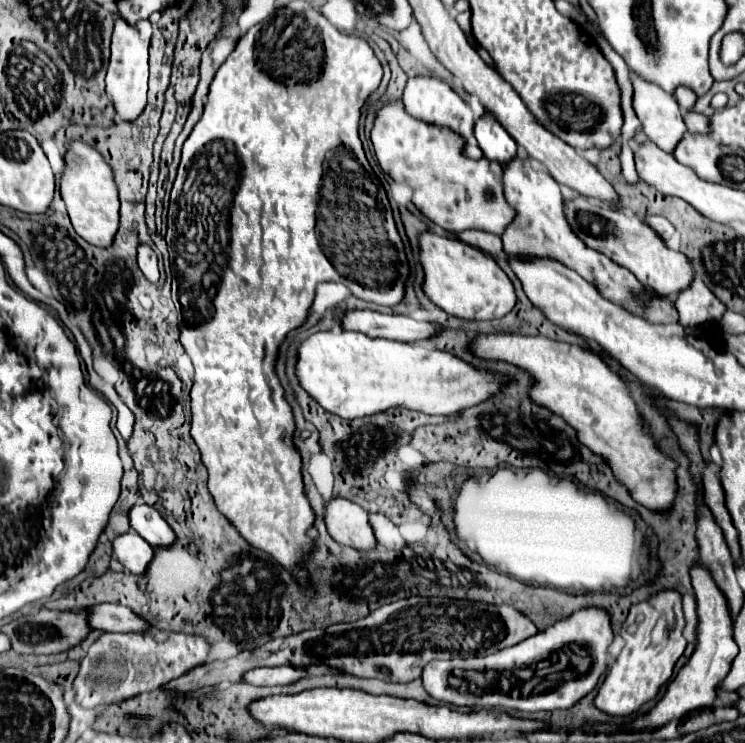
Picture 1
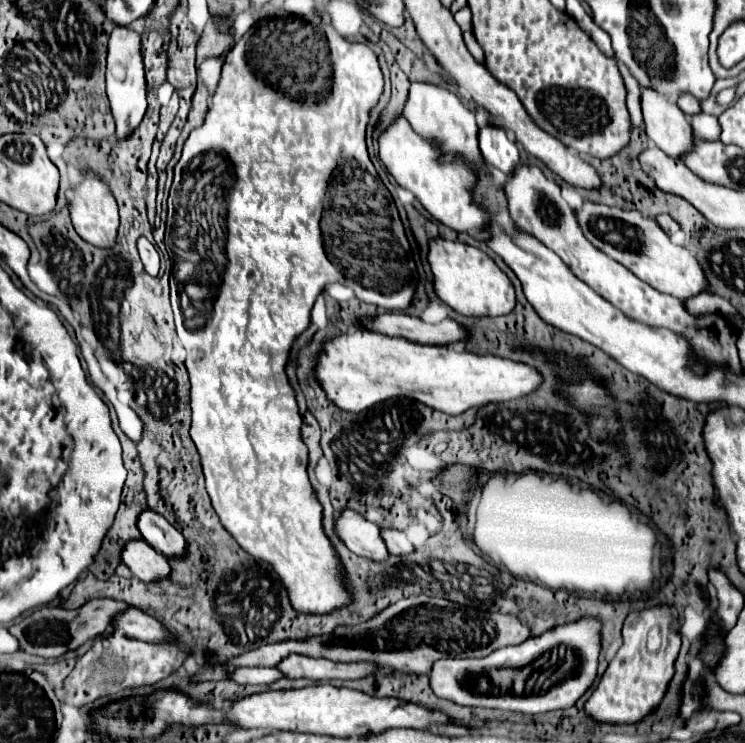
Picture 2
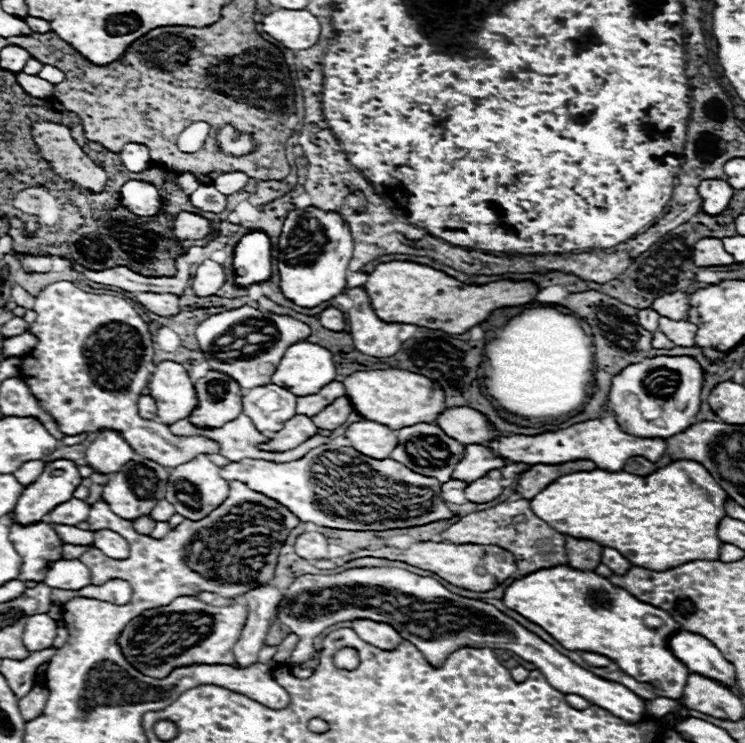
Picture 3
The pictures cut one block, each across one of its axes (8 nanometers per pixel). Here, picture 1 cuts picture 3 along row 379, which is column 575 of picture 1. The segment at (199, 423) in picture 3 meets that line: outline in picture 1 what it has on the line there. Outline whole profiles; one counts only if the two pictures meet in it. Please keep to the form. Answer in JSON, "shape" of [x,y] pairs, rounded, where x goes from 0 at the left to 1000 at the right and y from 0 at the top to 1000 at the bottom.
{"shape":[[[784,264],[760,272],[760,291],[768,310],[797,336],[813,342],[827,355],[843,361],[864,385],[875,388],[889,398],[910,398],[915,390],[926,388],[932,377],[929,353],[915,339],[899,336],[891,323],[886,323],[883,312],[878,312],[864,296],[856,296],[854,288],[838,288],[835,283],[824,283],[816,275],[805,275],[803,269],[787,269]]]}

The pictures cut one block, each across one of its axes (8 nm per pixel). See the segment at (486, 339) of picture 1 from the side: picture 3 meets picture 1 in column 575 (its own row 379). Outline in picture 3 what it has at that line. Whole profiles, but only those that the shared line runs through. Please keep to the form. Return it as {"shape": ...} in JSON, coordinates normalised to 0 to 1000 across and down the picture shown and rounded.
{"shape":[[[537,495],[475,501],[462,511],[462,522],[475,552],[486,563],[505,565],[526,579],[558,573],[564,568],[580,568],[580,563],[596,552],[596,528],[580,511]]]}

